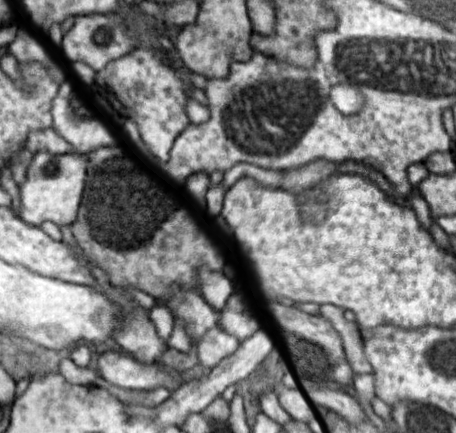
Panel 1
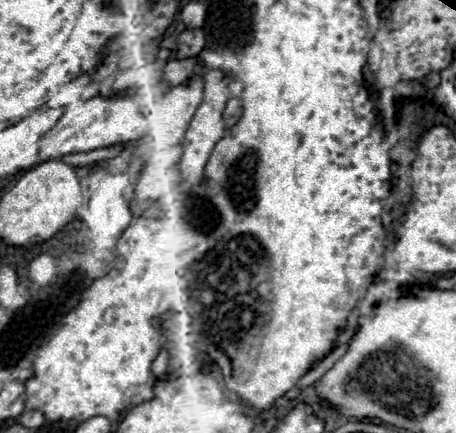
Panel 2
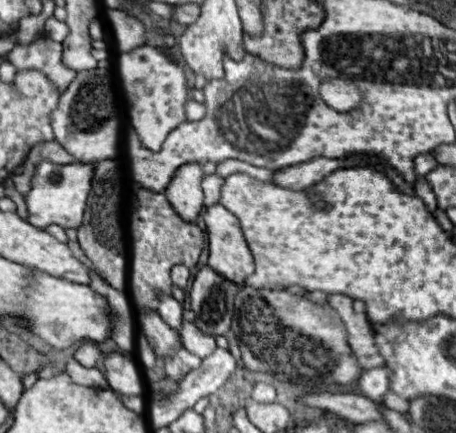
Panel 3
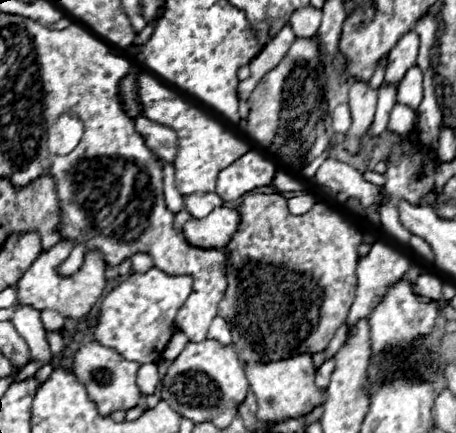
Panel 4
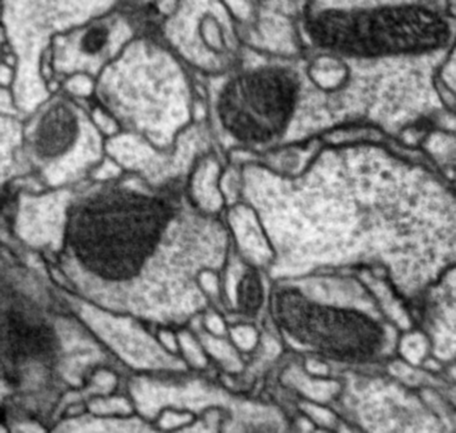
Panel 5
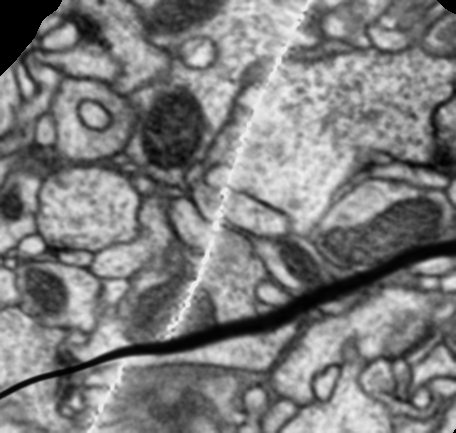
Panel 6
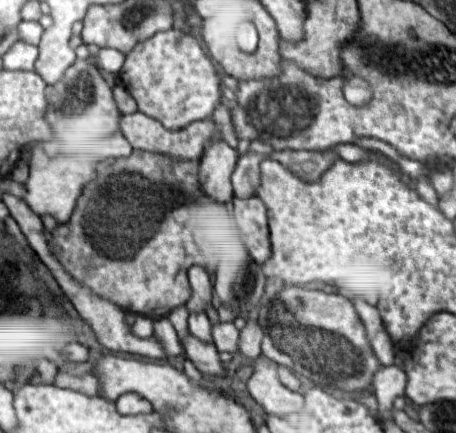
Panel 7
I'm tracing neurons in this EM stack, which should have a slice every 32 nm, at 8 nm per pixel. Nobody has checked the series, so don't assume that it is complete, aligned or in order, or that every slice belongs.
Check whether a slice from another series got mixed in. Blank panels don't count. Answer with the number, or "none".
2

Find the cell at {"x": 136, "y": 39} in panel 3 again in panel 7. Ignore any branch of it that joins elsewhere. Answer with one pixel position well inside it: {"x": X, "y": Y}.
{"x": 123, "y": 26}

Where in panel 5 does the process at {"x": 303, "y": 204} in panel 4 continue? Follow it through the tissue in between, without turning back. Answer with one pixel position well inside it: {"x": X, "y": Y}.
{"x": 210, "y": 282}

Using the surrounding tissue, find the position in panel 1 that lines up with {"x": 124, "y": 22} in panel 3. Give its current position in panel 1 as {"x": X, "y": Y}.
{"x": 122, "y": 25}

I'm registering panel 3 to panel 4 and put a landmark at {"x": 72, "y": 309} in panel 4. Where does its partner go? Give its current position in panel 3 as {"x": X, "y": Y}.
{"x": 189, "y": 37}

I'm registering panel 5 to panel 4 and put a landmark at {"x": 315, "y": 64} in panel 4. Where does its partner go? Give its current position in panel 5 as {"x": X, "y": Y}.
{"x": 369, "y": 350}

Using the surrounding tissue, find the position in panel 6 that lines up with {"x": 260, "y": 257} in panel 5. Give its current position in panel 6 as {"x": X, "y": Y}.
{"x": 281, "y": 228}

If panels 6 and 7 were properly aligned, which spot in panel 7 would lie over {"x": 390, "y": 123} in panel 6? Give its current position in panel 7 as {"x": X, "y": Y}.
{"x": 404, "y": 283}

